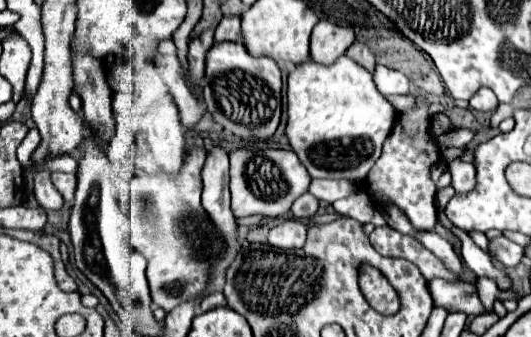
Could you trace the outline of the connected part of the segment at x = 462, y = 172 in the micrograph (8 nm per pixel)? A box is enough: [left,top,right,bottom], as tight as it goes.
[449,159,475,193]

